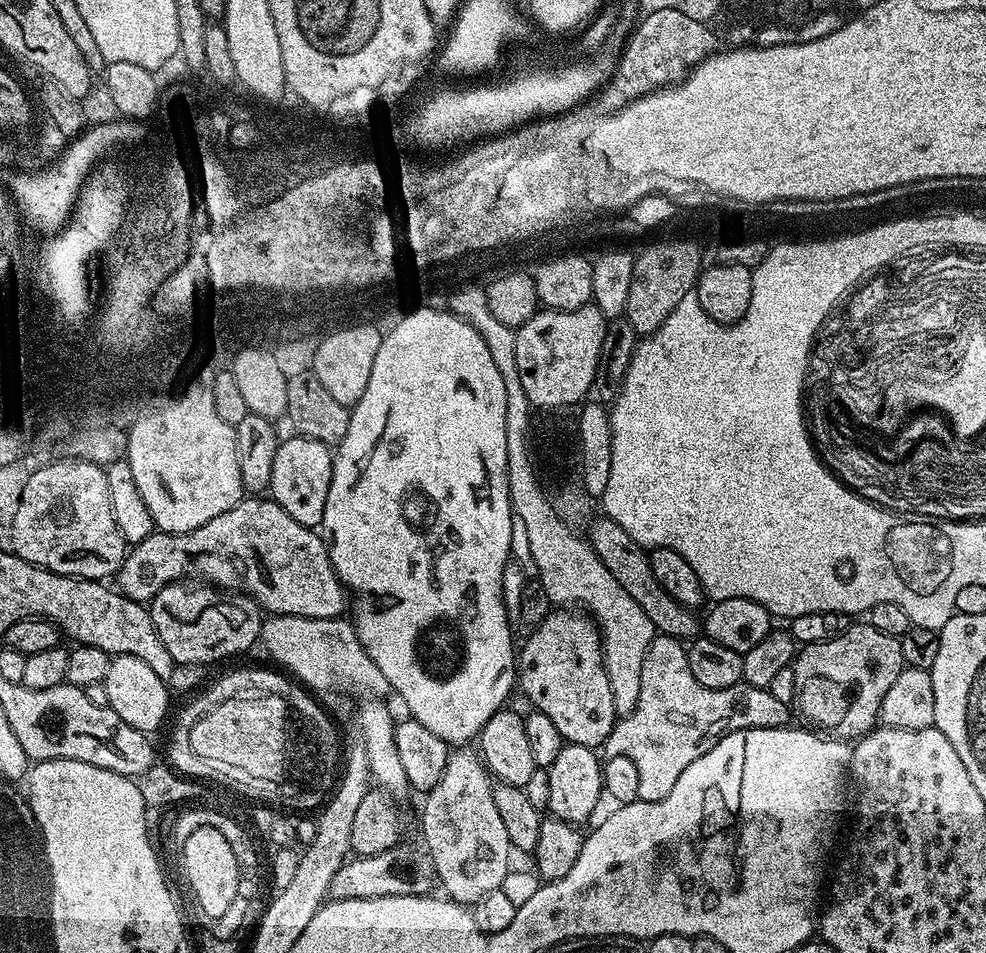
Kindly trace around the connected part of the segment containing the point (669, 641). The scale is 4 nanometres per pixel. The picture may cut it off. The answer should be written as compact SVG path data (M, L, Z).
M658 634L650 642L650 650L646 650L646 658L642 661L642 690L638 690L638 706L634 706L630 714L617 719L602 745L602 752L605 757L630 758L630 762L638 766L640 799L658 802L674 790L674 782L678 782L682 770L686 770L690 762L702 758L702 754L706 754L706 750L710 750L726 734L747 728L783 728L789 723L788 711L789 705L778 702L767 688L755 688L743 682L722 690L702 686L690 670L687 647L673 636Z

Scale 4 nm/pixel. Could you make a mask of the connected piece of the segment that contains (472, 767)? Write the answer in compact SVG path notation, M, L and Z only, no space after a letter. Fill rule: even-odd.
M460 746L449 751L442 778L423 797L424 809L420 812L423 847L434 858L438 884L448 891L447 899L465 906L476 904L486 894L498 890L513 863L514 849L495 805L493 787L494 777L479 751Z

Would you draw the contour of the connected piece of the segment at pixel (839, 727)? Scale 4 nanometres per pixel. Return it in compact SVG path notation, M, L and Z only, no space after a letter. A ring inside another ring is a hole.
M866 622L853 623L852 627L846 630L846 634L830 638L826 642L805 644L797 651L794 661L795 711L797 708L809 720L807 723L821 733L845 742L859 738L877 727L882 698L886 698L886 690L894 686L898 674L904 671L905 667L902 646L897 637L882 634L882 630L874 630L874 626Z

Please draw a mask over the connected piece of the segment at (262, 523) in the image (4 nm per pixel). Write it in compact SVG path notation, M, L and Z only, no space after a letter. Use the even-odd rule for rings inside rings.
M245 498L238 502L238 506L234 506L234 510L226 510L226 514L210 518L210 522L206 522L206 526L198 526L198 530L157 530L142 542L131 545L118 573L118 590L131 600L151 602L158 590L189 578L196 582L207 582L221 590L235 590L250 596L265 613L278 616L334 620L345 615L350 597L349 589L340 581L339 574L330 562L325 537L319 531L302 526L302 522L294 522L294 518L290 518L290 514L286 514L286 510L282 510L282 506L278 506L271 498Z

